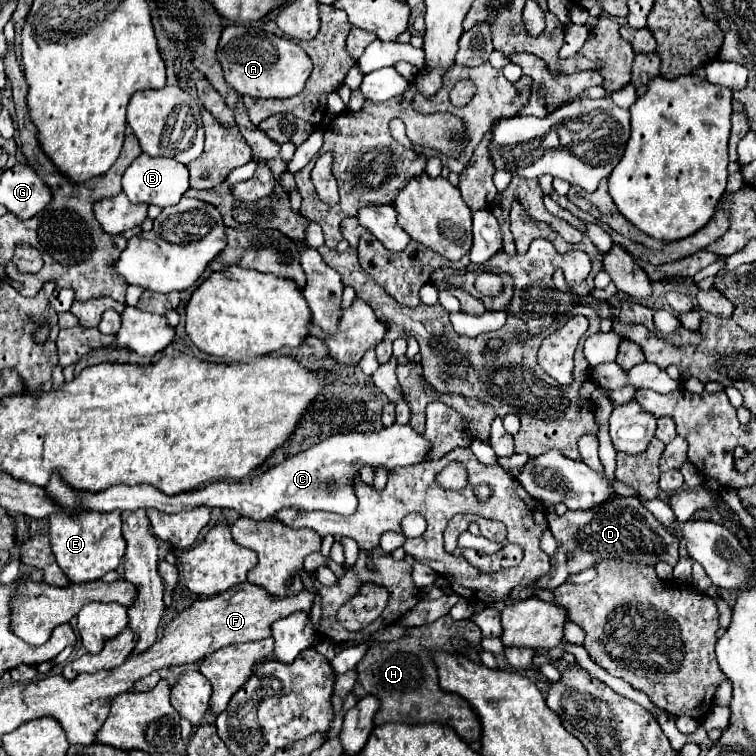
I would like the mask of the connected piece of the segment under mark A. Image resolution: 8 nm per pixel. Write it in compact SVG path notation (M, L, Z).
M232 24L222 30L220 44L218 44L218 62L224 70L226 84L232 86L240 96L248 94L254 98L292 98L302 92L304 82L308 80L308 76L312 72L312 60L296 42L292 42L288 38L280 38L276 34L270 34L262 28L242 26L242 24Z

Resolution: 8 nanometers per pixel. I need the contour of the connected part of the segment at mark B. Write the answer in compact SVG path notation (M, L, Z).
M140 154L124 172L122 176L122 188L126 196L132 202L146 202L146 204L158 204L158 206L172 206L178 204L178 200L184 196L184 192L190 188L188 184L188 168L172 158L152 158L148 154Z

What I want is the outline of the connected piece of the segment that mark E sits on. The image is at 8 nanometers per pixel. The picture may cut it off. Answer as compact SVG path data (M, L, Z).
M92 512L80 514L80 518L68 518L68 514L52 514L48 534L58 566L74 584L92 582L102 578L106 572L116 570L126 552L120 512Z

